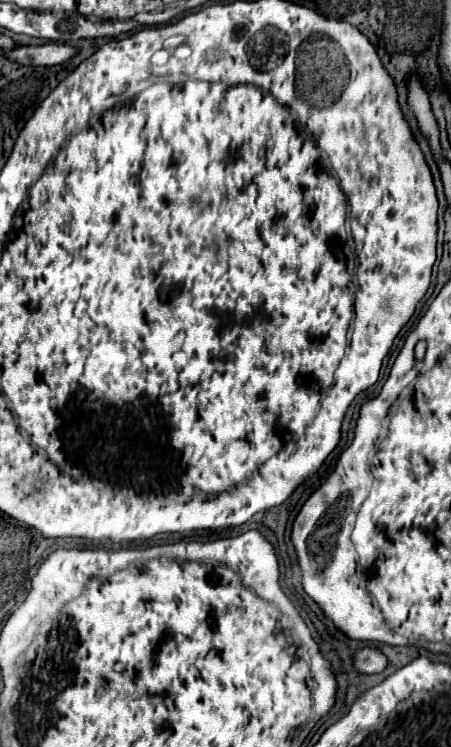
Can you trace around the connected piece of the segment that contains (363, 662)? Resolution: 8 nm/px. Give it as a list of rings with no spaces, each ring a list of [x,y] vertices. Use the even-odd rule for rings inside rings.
[[[365,647],[355,653],[355,667],[361,673],[381,673],[387,667],[387,657],[373,647]]]

